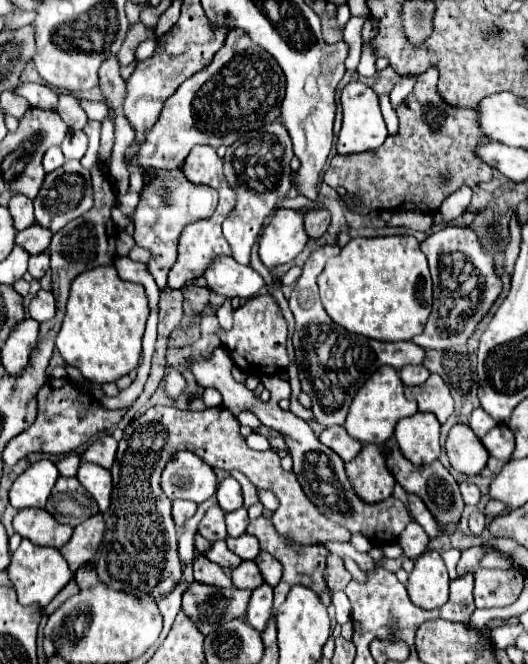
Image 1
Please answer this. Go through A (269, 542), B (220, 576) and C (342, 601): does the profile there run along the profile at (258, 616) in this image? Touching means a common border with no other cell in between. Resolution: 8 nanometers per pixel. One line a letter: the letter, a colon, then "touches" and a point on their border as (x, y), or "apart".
A: touches (272, 599)
B: apart
C: apart

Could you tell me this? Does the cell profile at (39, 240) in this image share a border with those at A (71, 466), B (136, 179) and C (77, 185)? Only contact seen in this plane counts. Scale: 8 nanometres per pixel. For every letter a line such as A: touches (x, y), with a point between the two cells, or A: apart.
A: apart
B: apart
C: touches (44, 227)

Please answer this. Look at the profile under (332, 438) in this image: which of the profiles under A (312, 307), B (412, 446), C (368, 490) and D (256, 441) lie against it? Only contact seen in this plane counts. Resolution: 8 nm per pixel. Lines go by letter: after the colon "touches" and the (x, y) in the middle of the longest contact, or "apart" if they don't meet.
A: touches (333, 425)
B: apart
C: touches (356, 455)
D: apart

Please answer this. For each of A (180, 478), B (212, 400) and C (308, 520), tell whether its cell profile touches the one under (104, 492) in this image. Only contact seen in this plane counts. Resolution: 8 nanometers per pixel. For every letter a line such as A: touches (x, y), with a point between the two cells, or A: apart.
A: apart
B: apart
C: touches (111, 490)

